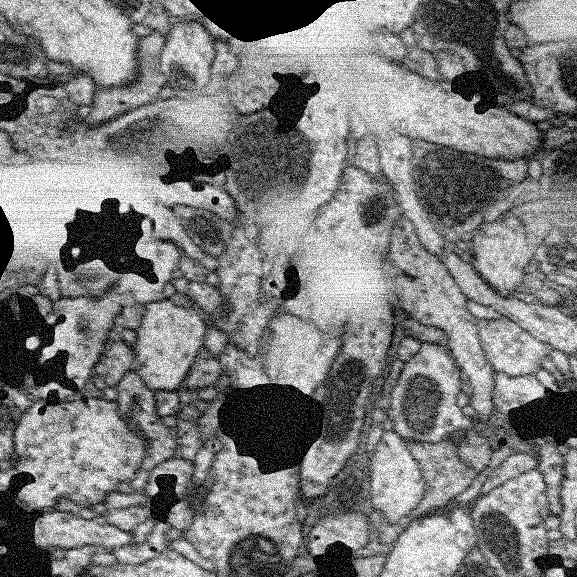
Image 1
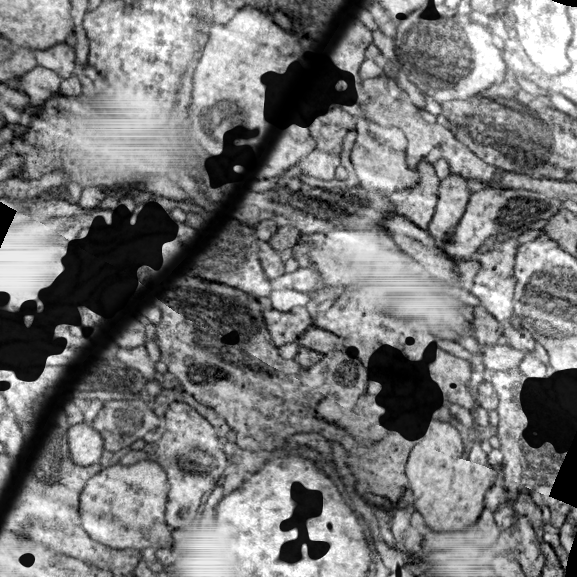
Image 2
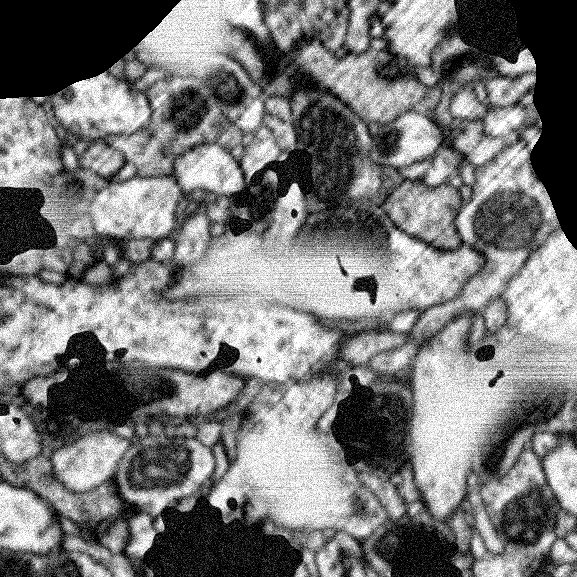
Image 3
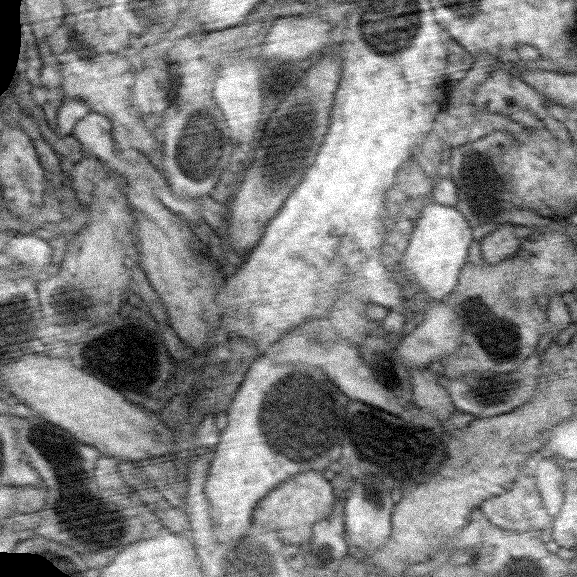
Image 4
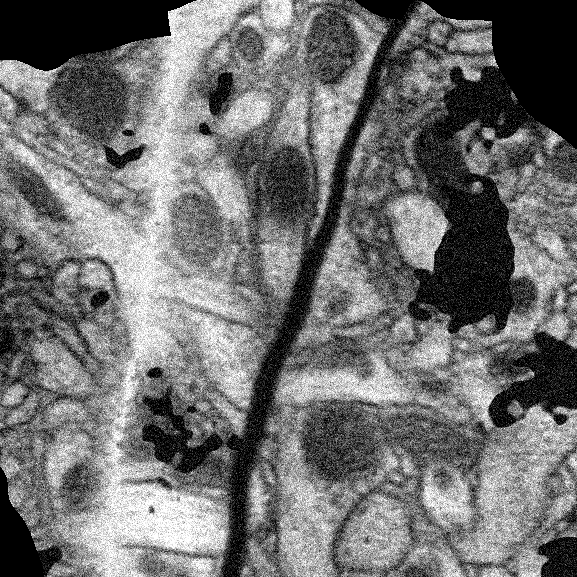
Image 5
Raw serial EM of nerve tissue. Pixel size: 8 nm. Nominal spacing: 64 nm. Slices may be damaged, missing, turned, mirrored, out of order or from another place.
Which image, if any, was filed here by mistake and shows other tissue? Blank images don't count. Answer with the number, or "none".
2

